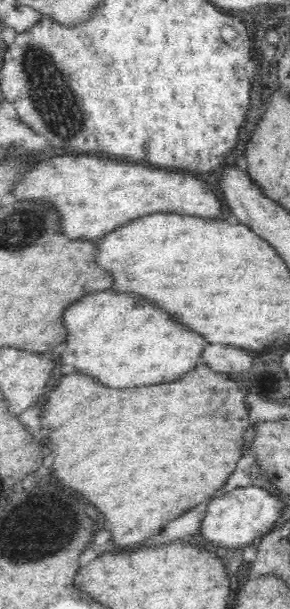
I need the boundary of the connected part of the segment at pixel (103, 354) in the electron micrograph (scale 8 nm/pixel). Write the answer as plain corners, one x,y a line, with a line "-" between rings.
111,289
82,296
63,312
63,323
67,336
66,348
61,354
62,364
71,364
76,368
76,372
91,375
101,385
111,388
133,388
173,382
197,366
203,348
209,345
203,336
197,336
197,332
173,320
153,302
135,294
117,294

